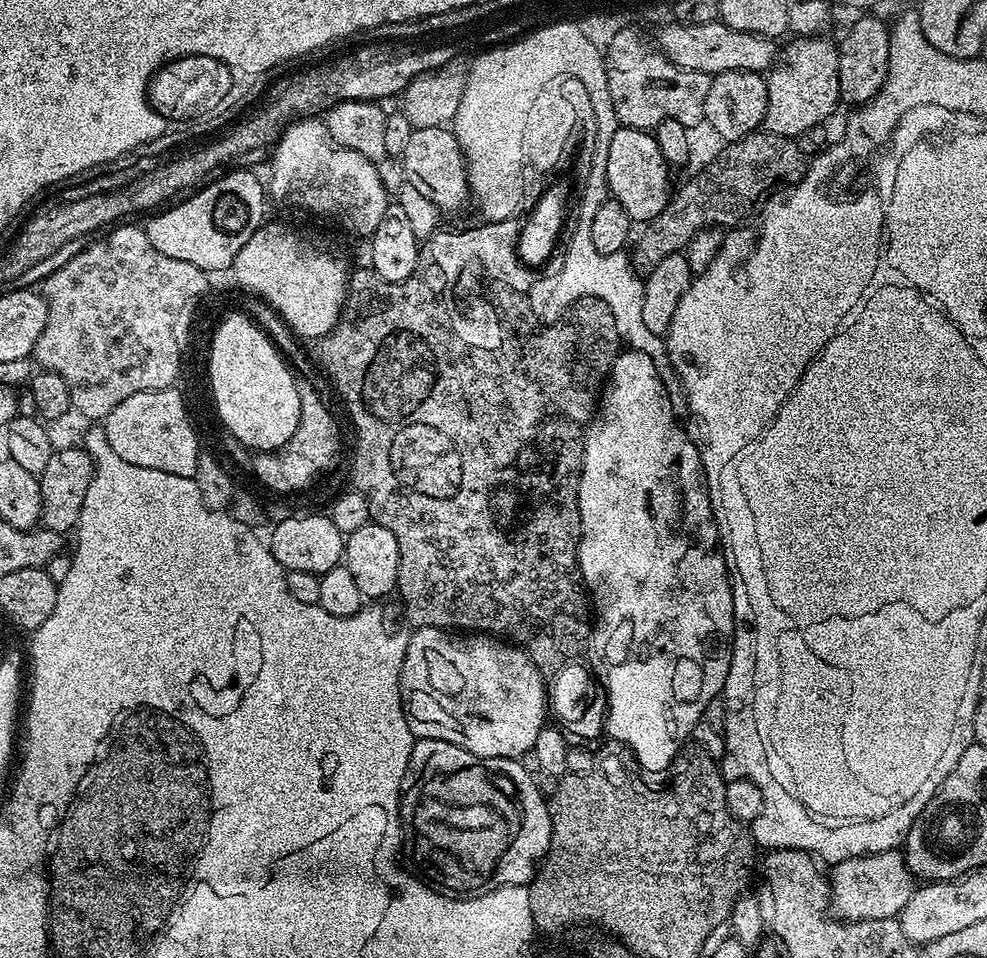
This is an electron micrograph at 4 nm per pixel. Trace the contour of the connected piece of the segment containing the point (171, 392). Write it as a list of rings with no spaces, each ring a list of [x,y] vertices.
[[[173,386],[130,394],[130,398],[118,402],[118,406],[104,417],[104,433],[122,462],[130,462],[134,468],[162,470],[166,476],[195,477],[202,445],[196,441],[196,428],[178,389]]]

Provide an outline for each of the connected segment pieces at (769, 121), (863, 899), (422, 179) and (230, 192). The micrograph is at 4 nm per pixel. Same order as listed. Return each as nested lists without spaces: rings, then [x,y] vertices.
[[[813,34],[793,39],[788,49],[773,63],[767,73],[768,105],[764,115],[763,131],[779,136],[800,138],[803,132],[816,128],[841,103],[838,86],[837,41],[827,40],[827,35]]]
[[[897,849],[835,864],[831,867],[828,881],[830,910],[841,920],[895,919],[914,891],[914,877],[905,865],[903,853]]]
[[[447,127],[442,128],[413,128],[410,134],[410,142],[402,157],[406,183],[414,186],[441,213],[456,212],[464,203],[469,203],[470,193],[468,191],[468,170],[464,166],[464,155],[456,141],[456,135]]]
[[[252,170],[233,171],[226,173],[221,180],[216,180],[213,184],[205,183],[196,190],[201,192],[191,193],[193,196],[189,200],[181,199],[176,202],[181,204],[173,203],[168,206],[173,208],[165,207],[157,211],[151,217],[153,220],[146,224],[146,231],[154,250],[162,250],[162,254],[170,258],[190,262],[209,274],[220,272],[223,268],[224,271],[231,269],[238,250],[242,250],[242,246],[250,242],[250,238],[266,220],[266,188],[262,180],[259,180],[255,176],[257,173]]]

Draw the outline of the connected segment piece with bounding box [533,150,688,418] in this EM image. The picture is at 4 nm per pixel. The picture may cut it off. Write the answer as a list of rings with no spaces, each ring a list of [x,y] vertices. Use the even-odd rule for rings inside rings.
[[[601,150],[593,158],[590,166],[590,176],[583,185],[584,201],[582,202],[581,217],[578,219],[578,228],[574,230],[573,237],[563,249],[562,257],[566,260],[566,271],[563,276],[557,276],[538,290],[533,304],[540,316],[552,320],[562,307],[571,306],[587,296],[597,296],[606,306],[610,306],[610,314],[614,314],[614,326],[618,326],[621,345],[627,346],[633,352],[646,354],[650,362],[654,362],[654,370],[668,387],[668,397],[672,412],[678,418],[687,417],[688,403],[686,390],[680,385],[676,376],[677,368],[670,362],[668,346],[664,336],[655,336],[646,330],[642,319],[642,302],[644,301],[644,280],[641,273],[634,267],[627,251],[614,254],[598,254],[594,250],[594,242],[590,238],[590,226],[594,222],[594,214],[598,214],[598,206],[609,195],[608,179],[606,178],[606,151]],[[640,275],[640,276],[639,276]]]

